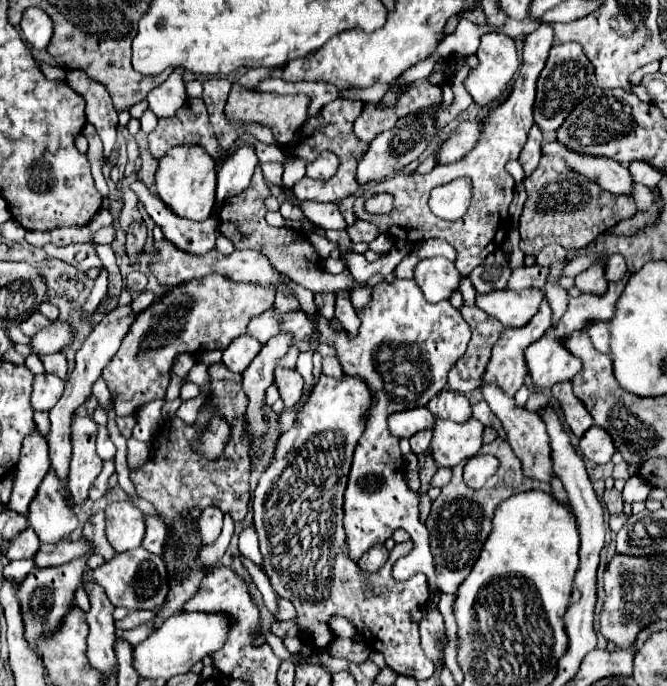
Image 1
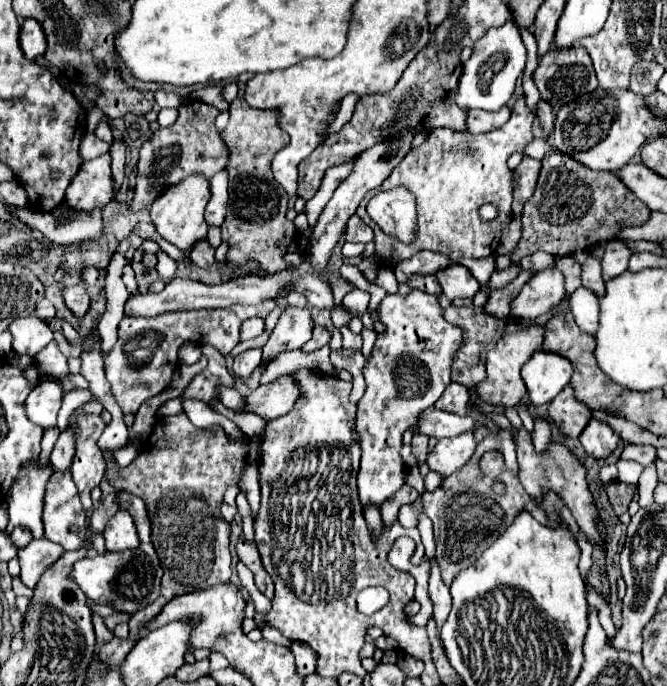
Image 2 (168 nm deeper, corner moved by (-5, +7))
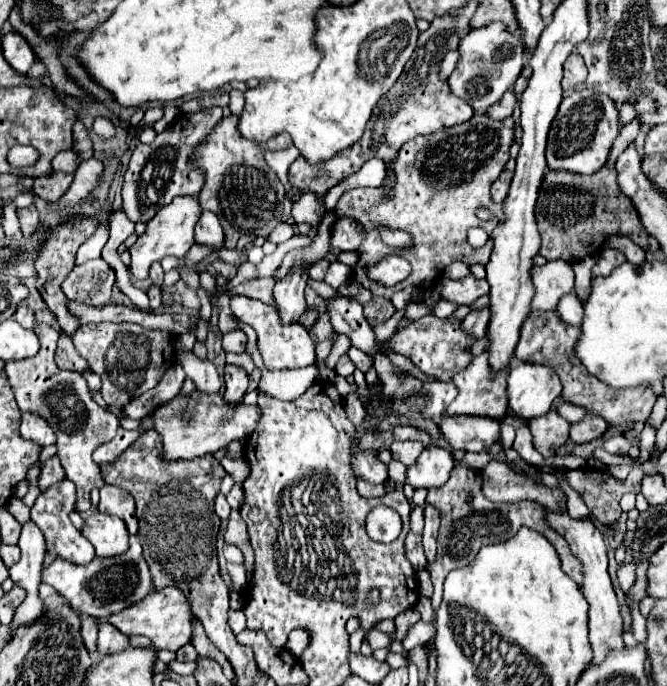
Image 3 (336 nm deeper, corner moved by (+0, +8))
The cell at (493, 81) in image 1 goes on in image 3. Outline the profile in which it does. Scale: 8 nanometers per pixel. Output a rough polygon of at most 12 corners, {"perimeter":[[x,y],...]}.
{"perimeter":[[501,21],[461,39],[449,85],[479,113],[515,85],[523,43]]}

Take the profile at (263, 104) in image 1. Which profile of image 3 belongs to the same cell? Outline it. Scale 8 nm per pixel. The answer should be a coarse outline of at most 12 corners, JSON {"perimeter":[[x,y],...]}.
{"perimeter":[[221,119],[197,147],[201,209],[219,215],[225,245],[269,235],[285,189],[265,149]]}

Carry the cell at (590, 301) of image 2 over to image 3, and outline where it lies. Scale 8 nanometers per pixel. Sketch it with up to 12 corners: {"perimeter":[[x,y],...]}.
{"perimeter":[[573,293],[559,301],[557,311],[569,325],[583,323],[583,303]]}

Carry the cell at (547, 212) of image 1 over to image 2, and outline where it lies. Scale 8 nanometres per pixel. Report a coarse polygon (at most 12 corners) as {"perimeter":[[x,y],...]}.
{"perimeter":[[544,156],[510,262],[592,252],[650,208],[614,172]]}

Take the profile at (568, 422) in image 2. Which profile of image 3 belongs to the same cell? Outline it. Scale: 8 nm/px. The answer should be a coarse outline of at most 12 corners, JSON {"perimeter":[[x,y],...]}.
{"perimeter":[[555,409],[527,425],[545,459],[569,441],[571,423]]}

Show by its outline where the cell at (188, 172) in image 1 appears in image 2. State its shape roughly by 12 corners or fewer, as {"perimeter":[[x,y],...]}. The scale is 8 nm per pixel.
{"perimeter":[[190,176],[152,206],[158,234],[190,252],[208,234],[210,184]]}

